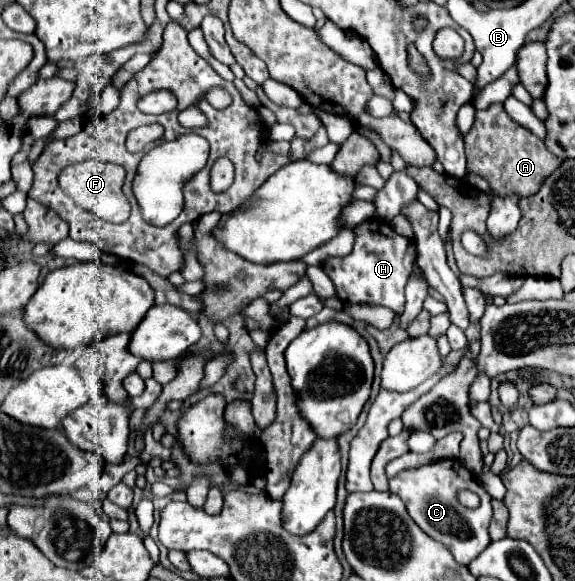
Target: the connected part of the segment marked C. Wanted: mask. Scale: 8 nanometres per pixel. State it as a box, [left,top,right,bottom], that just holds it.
[390,459,492,565]

